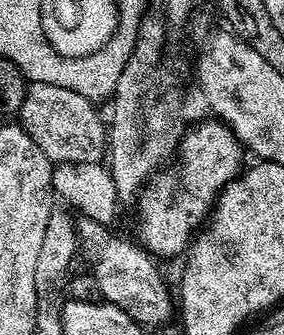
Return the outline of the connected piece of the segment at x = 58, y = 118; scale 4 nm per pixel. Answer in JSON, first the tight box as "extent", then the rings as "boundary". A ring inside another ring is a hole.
{"extent":[17,82,108,164],"boundary":[[[28,82],[25,101],[17,119],[52,164],[98,163],[108,150],[108,128],[98,109],[94,102],[79,92],[58,85]]]}

